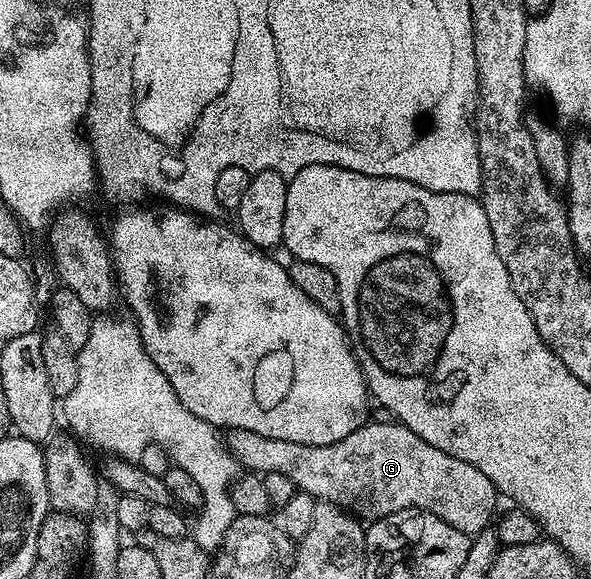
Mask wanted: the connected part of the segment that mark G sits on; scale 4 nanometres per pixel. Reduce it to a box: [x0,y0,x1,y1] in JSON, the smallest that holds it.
[227,422,499,537]

